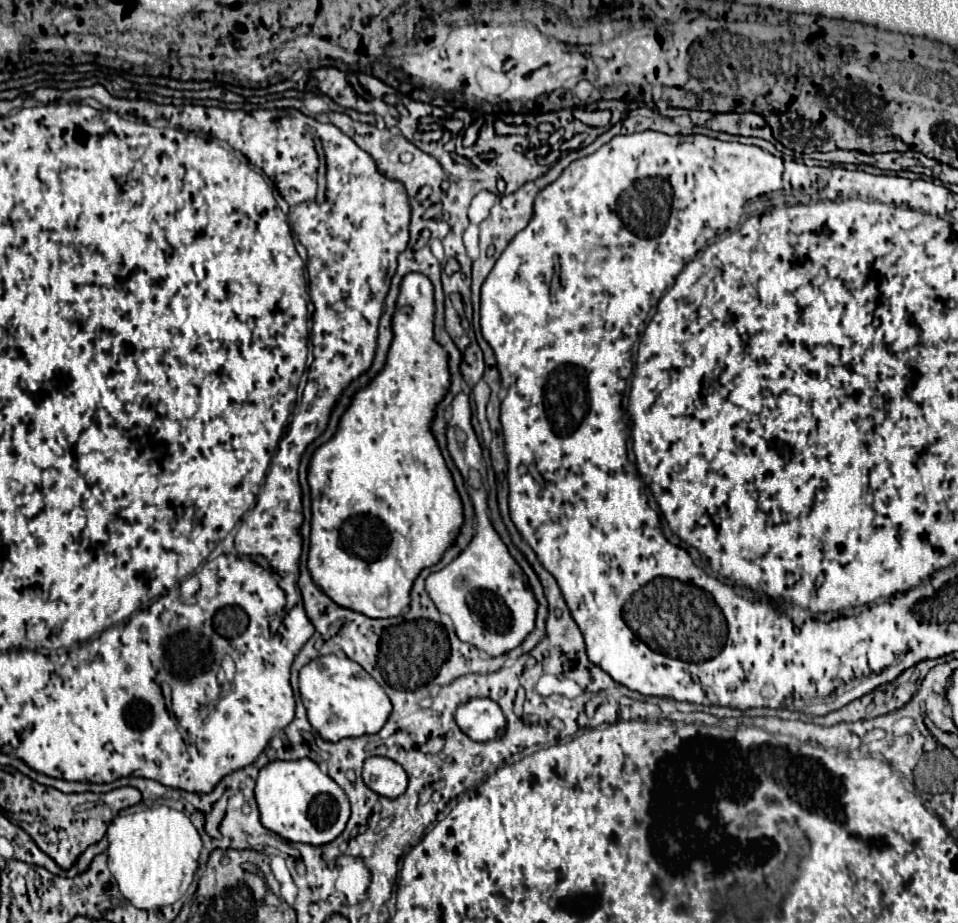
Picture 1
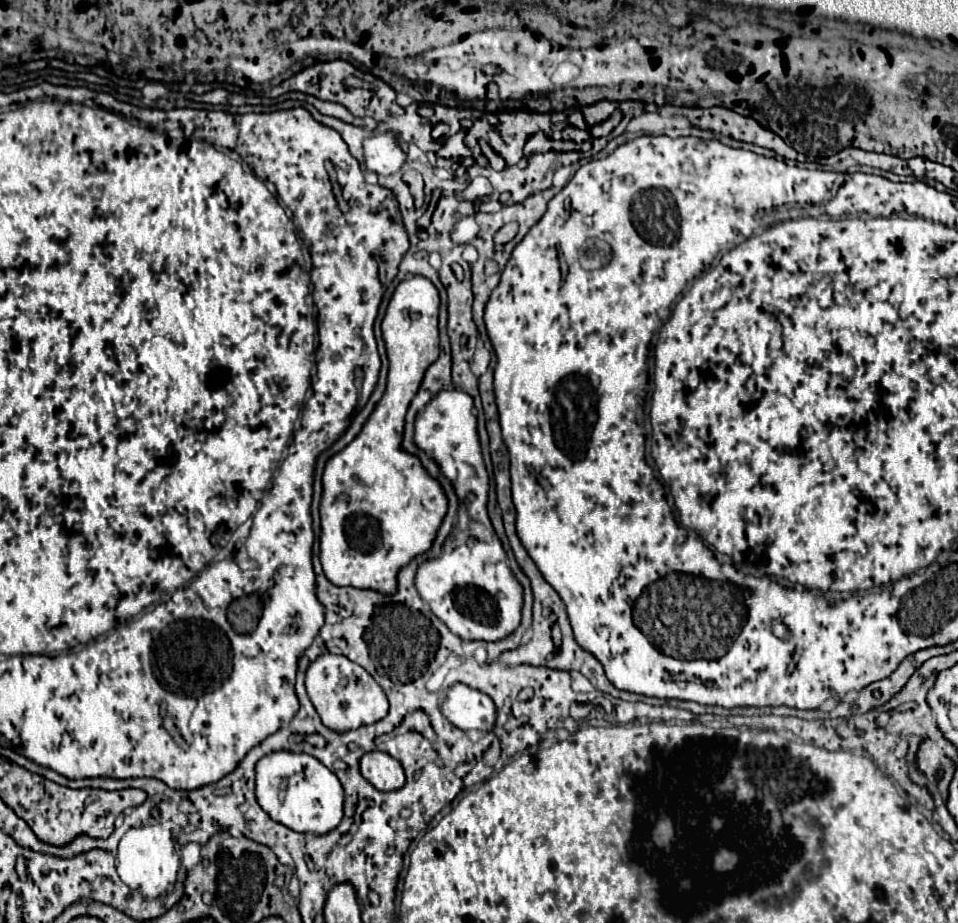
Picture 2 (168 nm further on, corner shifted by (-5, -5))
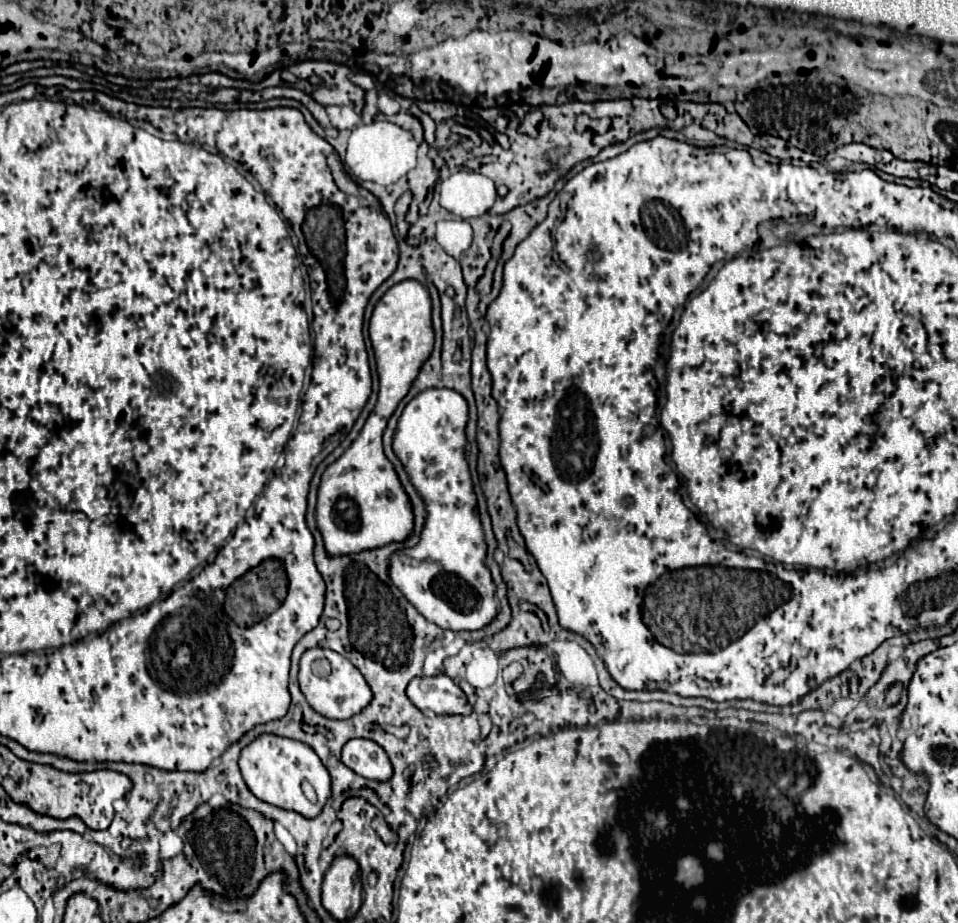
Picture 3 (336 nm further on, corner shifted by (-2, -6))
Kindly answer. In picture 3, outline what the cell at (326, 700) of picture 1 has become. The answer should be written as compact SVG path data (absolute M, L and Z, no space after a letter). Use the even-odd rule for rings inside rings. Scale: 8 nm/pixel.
M312 647L304 651L300 659L298 685L310 707L328 719L348 719L360 713L372 701L372 691L362 673L344 655L332 649Z

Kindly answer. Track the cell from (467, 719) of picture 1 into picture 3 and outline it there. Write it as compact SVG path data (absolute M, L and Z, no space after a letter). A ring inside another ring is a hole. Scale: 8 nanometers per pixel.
M434 675L434 677L414 677L408 687L406 687L406 695L408 699L422 711L434 711L436 715L468 715L470 713L470 705L466 701L464 691L446 675Z

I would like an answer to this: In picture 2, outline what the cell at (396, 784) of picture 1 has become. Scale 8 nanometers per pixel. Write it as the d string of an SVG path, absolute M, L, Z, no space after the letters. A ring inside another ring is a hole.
M367 752L361 758L361 774L381 792L393 792L405 786L403 766L385 752Z

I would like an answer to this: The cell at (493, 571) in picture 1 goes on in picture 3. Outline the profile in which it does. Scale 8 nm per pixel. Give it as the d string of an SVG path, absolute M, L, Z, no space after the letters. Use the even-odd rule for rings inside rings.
M426 389L410 399L398 419L392 449L426 507L420 541L388 559L388 575L402 595L442 629L462 631L488 625L496 613L494 585L486 567L486 543L476 511L468 463L464 459L464 427L468 405L452 389Z

